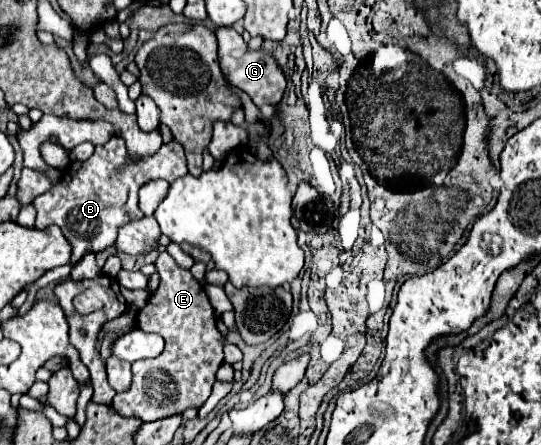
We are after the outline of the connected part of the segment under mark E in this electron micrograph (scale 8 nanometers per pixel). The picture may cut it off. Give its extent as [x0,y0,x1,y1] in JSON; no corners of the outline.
[112,251,224,421]

